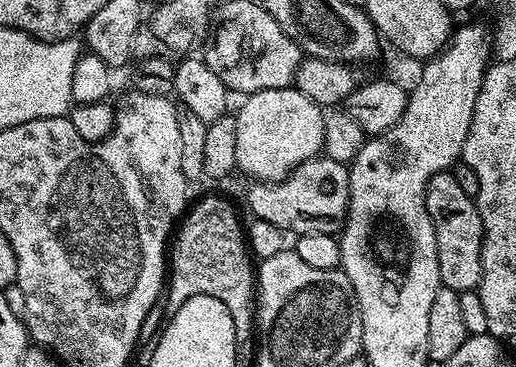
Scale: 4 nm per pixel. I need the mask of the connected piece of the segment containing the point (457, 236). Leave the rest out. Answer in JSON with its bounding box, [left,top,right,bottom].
[425,170,483,292]

